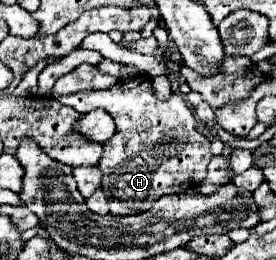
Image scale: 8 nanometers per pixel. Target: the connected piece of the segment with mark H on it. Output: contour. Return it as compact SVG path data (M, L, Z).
M139 75L135 79L121 79L103 91L63 95L59 101L71 105L81 114L103 109L117 125L115 135L103 143L99 161L99 169L103 171L101 189L107 193L113 215L145 213L159 197L185 193L189 187L195 187L205 179L207 165L213 157L211 141L201 133L199 121L181 93L173 93L171 99L161 101L153 93L151 81Z

